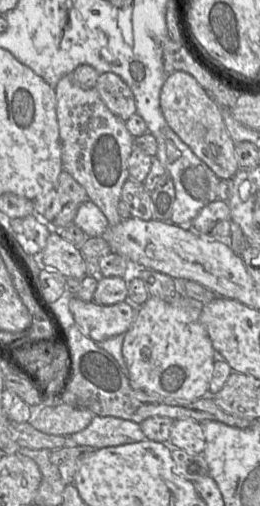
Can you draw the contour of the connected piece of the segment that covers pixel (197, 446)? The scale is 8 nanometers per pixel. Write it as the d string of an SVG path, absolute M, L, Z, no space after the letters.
M192 419L175 420L171 427L169 442L190 455L202 453L205 438L201 424Z

